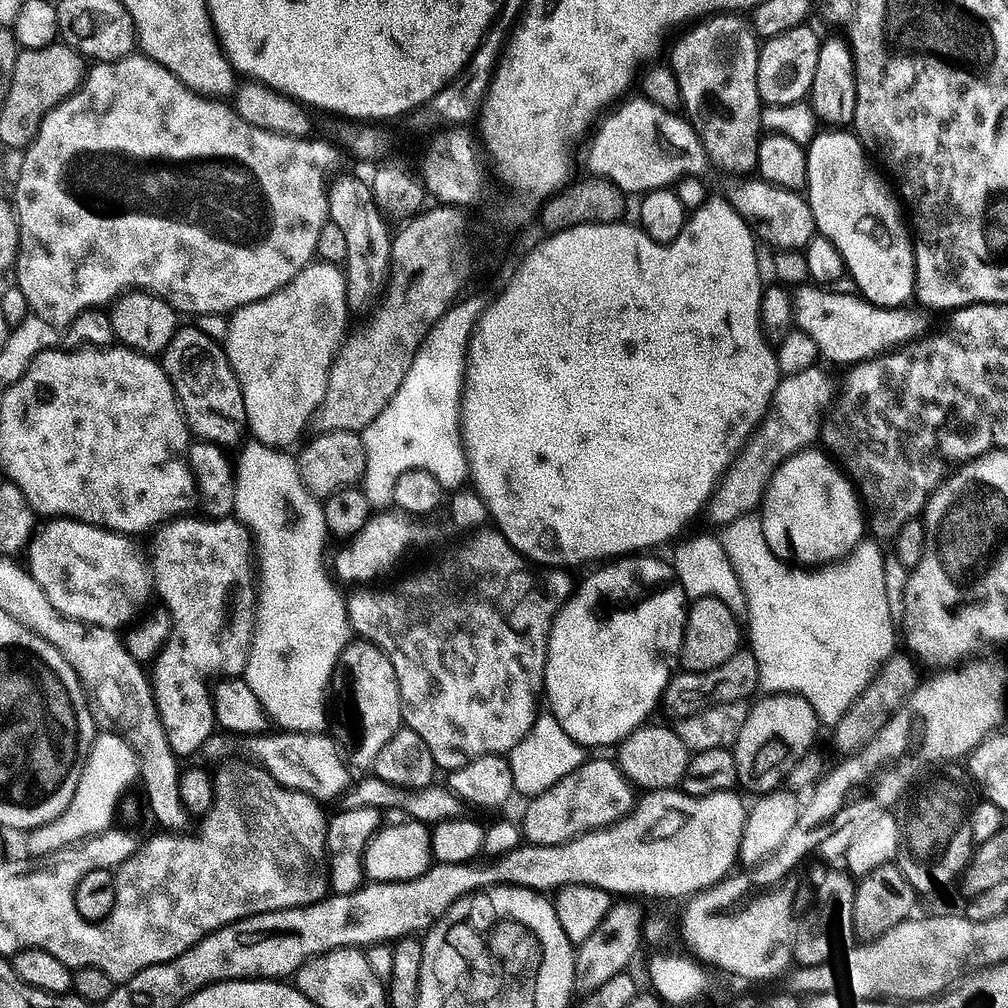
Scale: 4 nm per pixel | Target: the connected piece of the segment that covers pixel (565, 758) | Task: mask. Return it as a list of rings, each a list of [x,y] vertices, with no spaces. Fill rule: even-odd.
[[[550,712],[539,715],[531,733],[508,754],[515,793],[528,800],[539,799],[546,790],[552,789],[562,779],[576,773],[587,760],[587,749],[573,740],[557,717]]]

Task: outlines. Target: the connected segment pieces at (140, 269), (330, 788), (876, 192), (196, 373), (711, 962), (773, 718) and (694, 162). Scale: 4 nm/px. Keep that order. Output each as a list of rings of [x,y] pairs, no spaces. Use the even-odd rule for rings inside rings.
[[[133,54],[126,57],[124,60],[115,60],[112,64],[97,63],[96,68],[87,73],[84,78],[84,85],[69,99],[64,102],[68,105],[65,108],[60,104],[54,109],[56,116],[45,116],[43,122],[38,125],[38,131],[35,140],[27,145],[24,156],[24,161],[20,164],[20,181],[16,184],[16,200],[14,199],[14,207],[16,209],[16,217],[20,223],[20,246],[21,251],[19,260],[16,261],[14,269],[15,283],[22,290],[22,294],[26,294],[26,302],[30,309],[31,315],[36,316],[36,325],[33,326],[32,332],[28,326],[21,326],[13,331],[12,336],[8,339],[8,356],[4,356],[4,364],[8,364],[8,360],[12,360],[12,364],[20,364],[20,360],[35,360],[42,352],[49,351],[50,344],[48,339],[51,338],[52,332],[67,333],[71,329],[72,324],[84,312],[91,312],[93,310],[104,310],[116,303],[121,296],[135,290],[138,292],[148,292],[152,296],[160,296],[167,304],[171,304],[176,309],[177,313],[184,314],[189,312],[192,316],[200,316],[199,318],[207,318],[210,316],[227,317],[229,314],[237,312],[240,308],[245,308],[251,304],[265,300],[278,290],[282,290],[287,284],[292,283],[302,269],[307,268],[309,264],[317,259],[316,247],[318,246],[318,238],[320,237],[320,230],[326,220],[326,213],[329,211],[328,196],[330,193],[330,180],[324,177],[324,168],[320,164],[325,164],[326,167],[332,168],[336,164],[336,152],[328,144],[323,144],[322,141],[316,139],[292,139],[289,136],[275,135],[271,131],[264,128],[257,127],[250,123],[246,123],[235,112],[235,109],[225,101],[214,98],[204,97],[192,91],[184,85],[174,74],[170,74],[170,70],[166,70],[162,66],[158,66],[158,62],[148,59],[143,54]],[[152,156],[172,156],[173,159],[188,159],[188,156],[240,156],[242,160],[246,160],[252,166],[264,164],[264,158],[268,158],[268,170],[270,170],[270,200],[274,204],[274,208],[282,208],[280,212],[280,222],[276,220],[276,232],[274,232],[274,240],[270,242],[272,249],[258,250],[254,246],[232,246],[232,244],[212,244],[210,240],[206,240],[206,244],[202,240],[192,242],[186,234],[182,232],[174,232],[170,230],[170,224],[164,221],[154,221],[143,218],[140,220],[138,216],[138,206],[136,200],[124,198],[124,200],[106,200],[104,206],[96,208],[96,210],[88,210],[80,212],[80,208],[76,208],[76,204],[72,204],[72,200],[68,200],[68,196],[64,196],[64,188],[60,188],[61,177],[67,177],[67,167],[74,163],[78,158],[127,158],[129,160],[142,161],[147,157]],[[112,216],[116,216],[116,220],[120,224],[128,224],[128,252],[80,252],[80,248],[84,248],[87,244],[92,244],[96,240],[96,224],[102,226],[108,224],[112,220]],[[36,224],[40,228],[46,228],[42,232],[44,244],[48,248],[44,248],[41,252],[32,252],[36,248]]]
[[[268,732],[247,737],[243,742],[247,752],[251,754],[249,757],[271,774],[283,788],[306,793],[321,804],[332,801],[335,803],[341,799],[352,784],[352,772],[340,755],[340,748],[335,739],[322,732],[277,733]]]
[[[824,130],[806,151],[806,199],[816,219],[817,233],[840,251],[847,275],[850,280],[852,276],[855,291],[863,299],[876,308],[905,307],[916,294],[916,254],[914,236],[897,193],[891,187],[884,188],[881,173],[872,169],[869,153],[851,131]]]
[[[181,327],[164,352],[161,364],[164,373],[170,378],[171,385],[174,386],[189,433],[201,443],[216,444],[225,450],[232,450],[232,447],[235,449],[243,441],[242,434],[247,433],[248,415],[241,383],[234,374],[225,347],[215,337],[205,334],[201,327]]]
[[[738,876],[733,877],[731,880],[724,881],[721,884],[716,885],[713,888],[708,888],[704,892],[700,892],[699,895],[691,897],[687,904],[685,905],[686,910],[682,918],[682,936],[690,948],[688,949],[691,952],[691,955],[699,960],[702,964],[714,968],[716,966],[720,971],[726,972],[732,975],[732,978],[739,980],[746,980],[749,983],[755,984],[755,982],[762,982],[764,980],[774,980],[780,977],[785,971],[785,974],[793,967],[795,963],[794,955],[796,953],[796,944],[800,944],[800,932],[804,932],[804,924],[808,924],[808,916],[804,917],[804,922],[788,922],[790,916],[782,916],[782,912],[772,912],[772,902],[770,900],[765,900],[762,894],[757,895],[754,898],[754,901],[741,906],[741,903],[744,900],[744,882]]]
[[[765,695],[760,698],[757,704],[751,705],[749,717],[734,747],[739,787],[745,793],[753,792],[756,798],[779,789],[785,783],[788,771],[817,747],[816,735],[820,731],[819,717],[810,702],[802,697]]]
[[[632,99],[613,107],[591,133],[592,141],[591,136],[587,141],[591,175],[608,180],[625,194],[647,194],[660,188],[671,189],[688,177],[707,177],[708,152],[691,123],[683,115],[668,112],[652,100]]]

